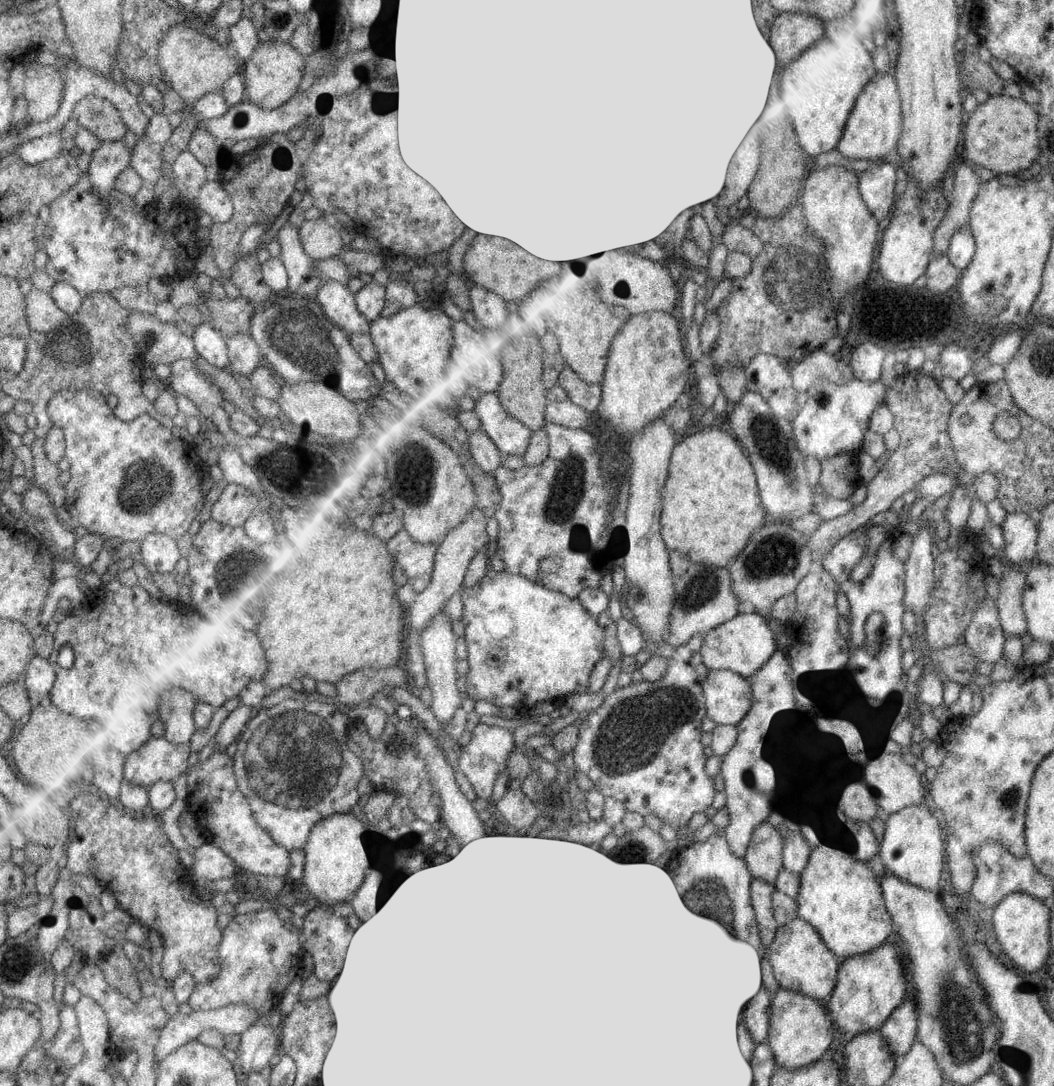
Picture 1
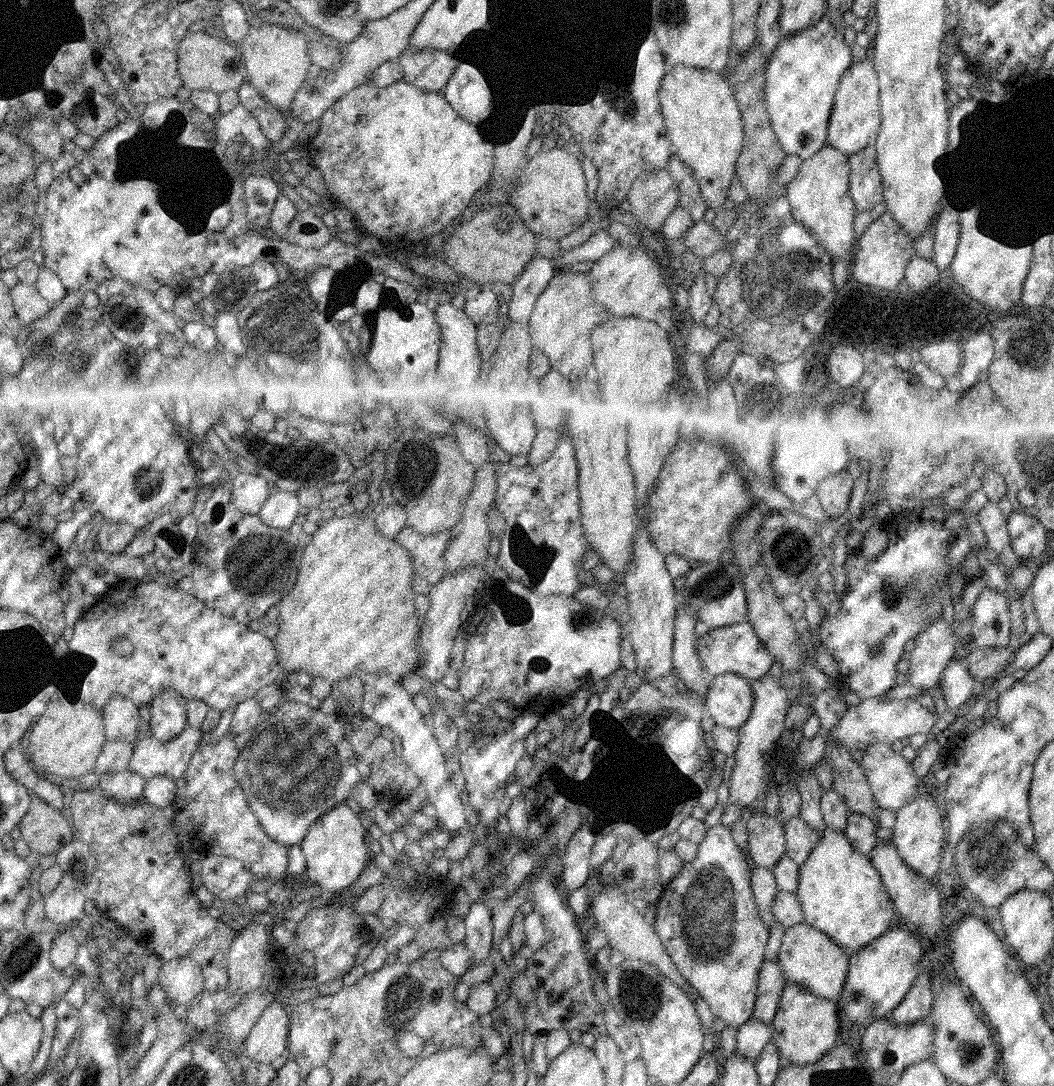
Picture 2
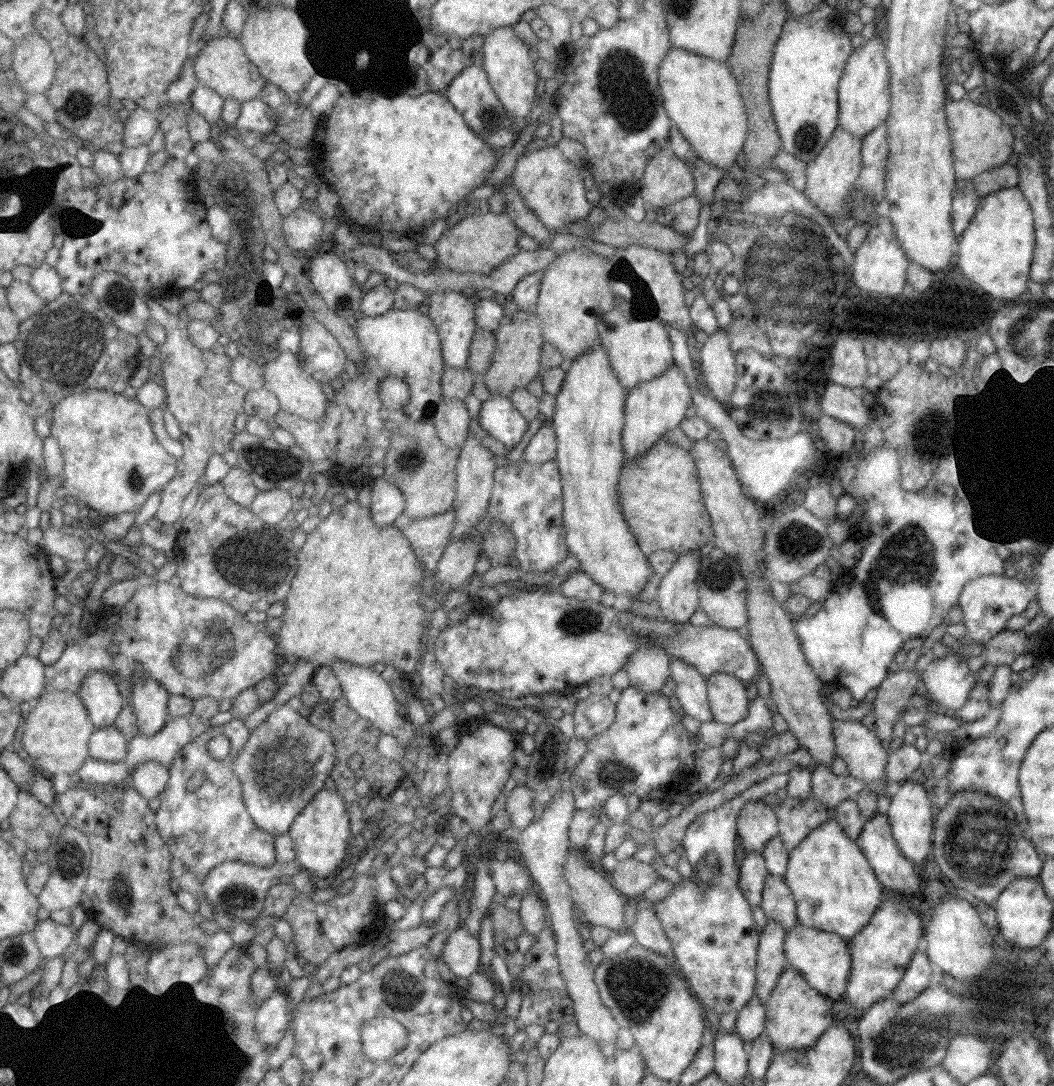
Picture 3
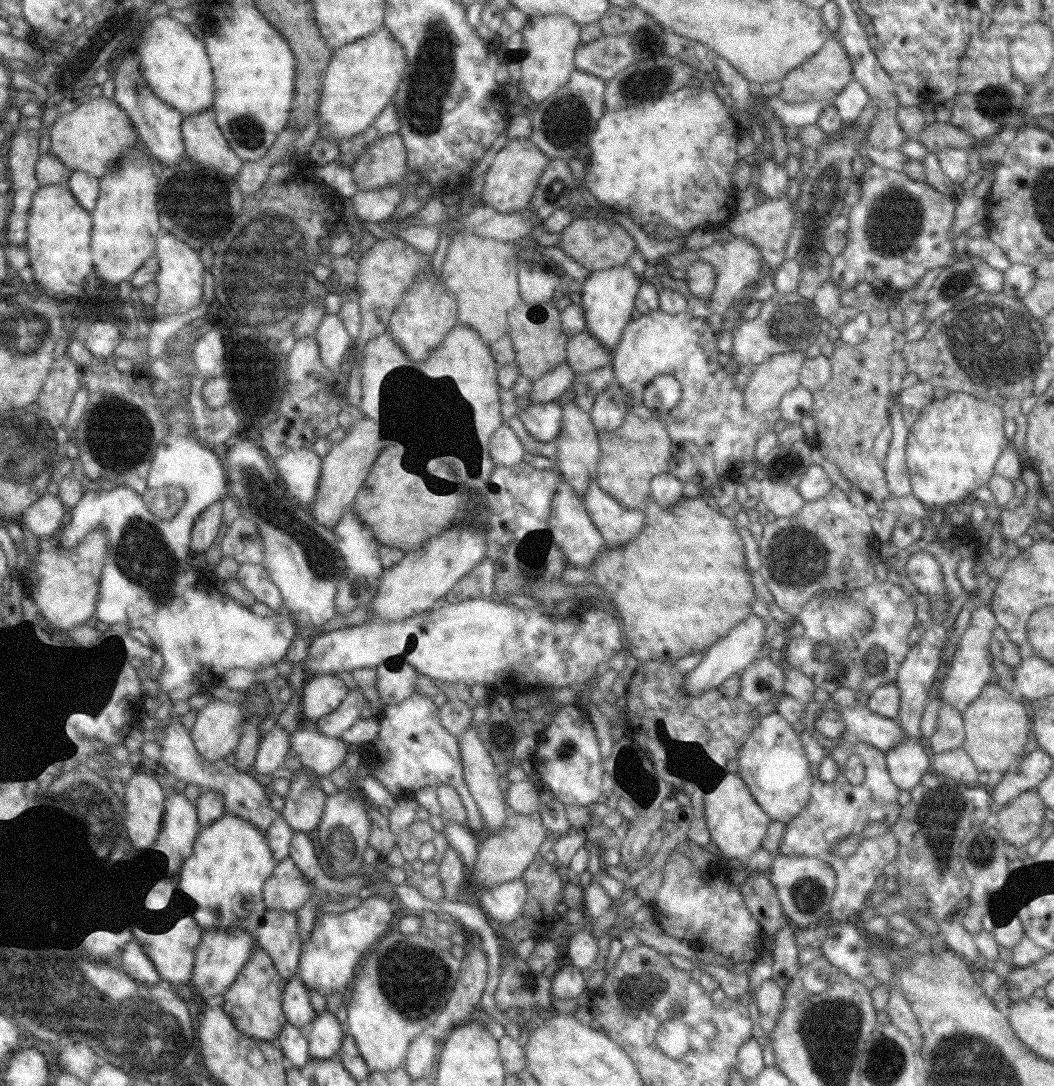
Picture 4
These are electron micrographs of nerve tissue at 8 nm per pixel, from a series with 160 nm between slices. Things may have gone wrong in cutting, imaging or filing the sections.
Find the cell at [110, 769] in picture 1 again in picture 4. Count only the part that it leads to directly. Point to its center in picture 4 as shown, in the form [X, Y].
[948, 733]

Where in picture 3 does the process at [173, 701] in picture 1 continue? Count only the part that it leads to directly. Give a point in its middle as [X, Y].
[150, 698]

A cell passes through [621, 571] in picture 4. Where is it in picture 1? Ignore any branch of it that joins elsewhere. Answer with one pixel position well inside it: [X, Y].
[336, 612]

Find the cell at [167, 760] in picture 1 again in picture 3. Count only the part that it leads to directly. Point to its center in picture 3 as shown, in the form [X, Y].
[164, 748]

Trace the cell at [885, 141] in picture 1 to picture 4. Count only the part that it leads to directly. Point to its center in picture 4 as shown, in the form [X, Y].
[174, 63]

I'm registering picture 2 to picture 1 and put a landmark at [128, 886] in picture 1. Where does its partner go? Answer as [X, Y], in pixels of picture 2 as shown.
[130, 892]

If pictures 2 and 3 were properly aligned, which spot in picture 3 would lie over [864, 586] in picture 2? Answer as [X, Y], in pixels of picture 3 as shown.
[856, 586]

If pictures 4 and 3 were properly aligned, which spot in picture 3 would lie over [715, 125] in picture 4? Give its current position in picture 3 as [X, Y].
[338, 125]

